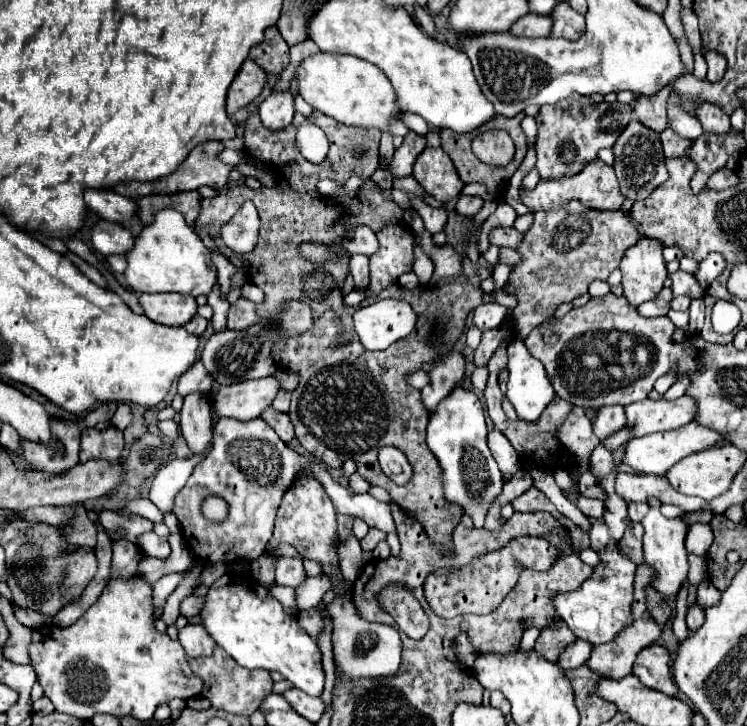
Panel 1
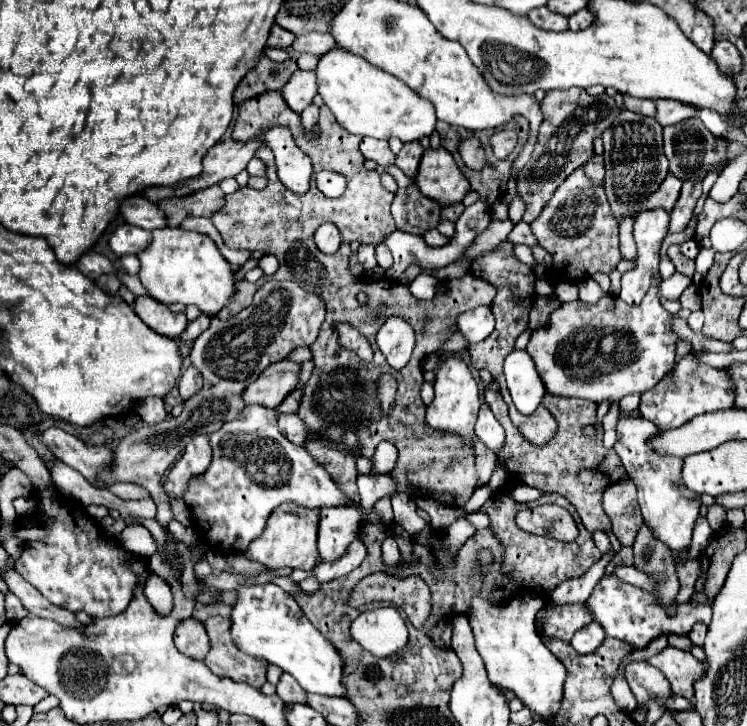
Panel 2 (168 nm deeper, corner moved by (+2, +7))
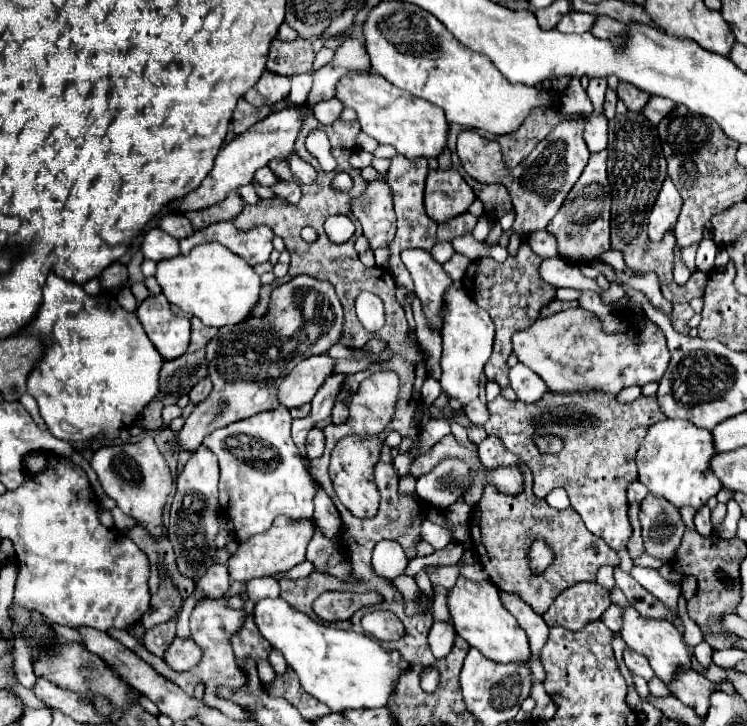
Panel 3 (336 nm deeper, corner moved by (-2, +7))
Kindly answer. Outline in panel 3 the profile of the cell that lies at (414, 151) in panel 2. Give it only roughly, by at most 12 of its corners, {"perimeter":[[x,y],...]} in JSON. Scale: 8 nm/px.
{"perimeter":[[394,156],[388,184],[398,232],[390,274],[414,290],[400,252],[430,250],[438,224],[424,212],[426,158]]}

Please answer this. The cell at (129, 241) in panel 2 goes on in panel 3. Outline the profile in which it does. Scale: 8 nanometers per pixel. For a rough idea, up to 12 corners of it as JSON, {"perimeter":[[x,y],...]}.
{"perimeter":[[160,228],[144,234],[144,258],[158,262],[178,256],[176,238]]}

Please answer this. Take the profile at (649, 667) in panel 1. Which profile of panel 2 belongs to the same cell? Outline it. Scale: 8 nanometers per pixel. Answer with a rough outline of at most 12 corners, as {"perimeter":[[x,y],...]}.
{"perimeter":[[666,646],[648,662],[674,694],[694,698],[704,666],[690,652]]}

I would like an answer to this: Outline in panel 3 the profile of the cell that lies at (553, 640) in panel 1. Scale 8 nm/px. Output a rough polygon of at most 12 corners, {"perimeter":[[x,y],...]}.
{"perimeter":[[596,582],[562,592],[542,616],[548,626],[580,630],[612,604]]}

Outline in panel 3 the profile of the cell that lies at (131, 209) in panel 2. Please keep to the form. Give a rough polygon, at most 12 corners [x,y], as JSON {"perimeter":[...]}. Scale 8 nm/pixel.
{"perimeter":[[184,214],[160,218],[160,228],[178,240],[194,230]]}

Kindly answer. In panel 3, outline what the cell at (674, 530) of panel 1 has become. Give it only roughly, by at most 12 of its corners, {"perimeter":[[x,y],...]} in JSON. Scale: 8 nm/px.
{"perimeter":[[688,420],[654,424],[640,482],[676,508],[722,490],[714,438]]}

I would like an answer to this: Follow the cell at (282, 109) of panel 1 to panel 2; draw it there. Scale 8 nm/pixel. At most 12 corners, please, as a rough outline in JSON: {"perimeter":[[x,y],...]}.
{"perimeter":[[296,70],[282,86],[288,108],[302,112],[316,96],[314,72]]}

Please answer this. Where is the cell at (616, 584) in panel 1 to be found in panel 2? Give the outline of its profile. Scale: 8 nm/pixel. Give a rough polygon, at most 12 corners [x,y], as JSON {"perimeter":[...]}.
{"perimeter":[[602,576],[586,608],[606,636],[644,648],[711,621],[686,600],[674,616],[646,590]]}

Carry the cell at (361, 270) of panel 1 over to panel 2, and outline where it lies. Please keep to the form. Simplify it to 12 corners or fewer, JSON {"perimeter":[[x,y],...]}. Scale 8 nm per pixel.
{"perimeter":[[374,246],[358,248],[358,262],[364,270],[376,266]]}

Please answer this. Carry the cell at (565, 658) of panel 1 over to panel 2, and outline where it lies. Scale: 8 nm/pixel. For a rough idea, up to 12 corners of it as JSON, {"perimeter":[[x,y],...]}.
{"perimeter":[[590,622],[570,640],[578,654],[590,654],[606,634]]}

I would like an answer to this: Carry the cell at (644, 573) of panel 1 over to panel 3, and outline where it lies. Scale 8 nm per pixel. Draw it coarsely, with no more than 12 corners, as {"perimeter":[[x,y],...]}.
{"perimeter":[[648,494],[640,506],[646,552],[674,560],[686,530],[678,508]]}

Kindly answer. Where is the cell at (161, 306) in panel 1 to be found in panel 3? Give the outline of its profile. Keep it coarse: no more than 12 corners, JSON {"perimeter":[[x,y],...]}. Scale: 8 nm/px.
{"perimeter":[[162,294],[136,316],[164,360],[188,350],[190,320]]}

